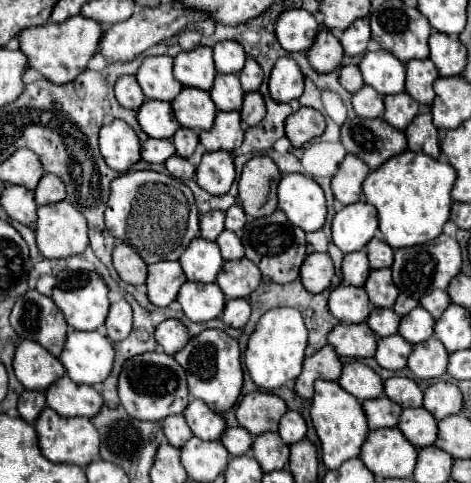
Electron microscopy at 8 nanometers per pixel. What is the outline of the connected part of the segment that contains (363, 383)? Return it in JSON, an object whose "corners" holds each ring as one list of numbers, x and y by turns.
{"corners":[[349,361,343,365,339,385,347,389,357,401,367,401,371,397,383,395,381,377,361,361]]}

